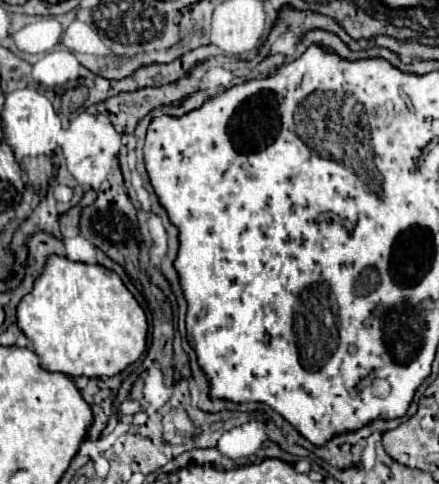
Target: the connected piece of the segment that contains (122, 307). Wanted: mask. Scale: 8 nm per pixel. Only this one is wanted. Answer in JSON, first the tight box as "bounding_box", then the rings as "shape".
{"bounding_box":[17,254,147,376],"shape":[[[55,254],[45,262],[45,268],[35,278],[31,292],[25,294],[17,304],[17,326],[29,338],[41,368],[67,376],[115,376],[133,364],[143,354],[147,344],[145,312],[113,270],[107,270],[99,264],[71,262],[65,256]]]}

